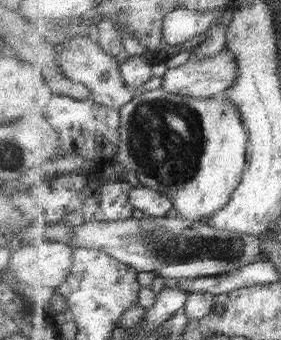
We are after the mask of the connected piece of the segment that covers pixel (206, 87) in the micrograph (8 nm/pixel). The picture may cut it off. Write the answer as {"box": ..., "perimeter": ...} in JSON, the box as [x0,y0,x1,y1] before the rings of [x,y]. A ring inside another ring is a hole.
{"box":[162,48,239,98],"perimeter":[[[229,48],[215,56],[203,57],[203,59],[191,58],[176,68],[169,68],[163,75],[162,88],[175,94],[195,97],[214,98],[226,94],[238,81],[239,62],[235,54],[231,54]]]}

